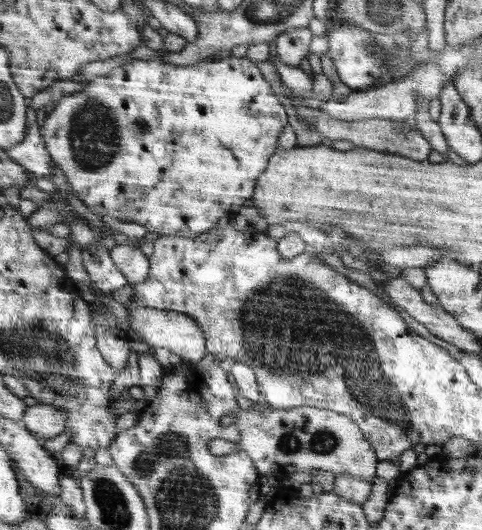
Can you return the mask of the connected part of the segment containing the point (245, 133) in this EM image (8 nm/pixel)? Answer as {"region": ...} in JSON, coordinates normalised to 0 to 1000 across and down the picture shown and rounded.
{"region":[[[479,102],[479,106],[459,104],[438,119],[417,115],[396,125],[355,121],[342,117],[340,109],[272,113],[259,123],[239,126],[226,142],[201,145],[172,174],[131,185],[102,209],[87,251],[112,306],[135,325],[149,351],[149,362],[178,389],[189,391],[195,402],[234,408],[249,415],[270,411],[303,426],[311,438],[328,438],[334,445],[409,445],[440,434],[454,411],[492,400],[517,377],[517,370],[529,366],[525,362],[525,355],[531,355],[529,343],[537,343],[539,332],[554,321],[554,302],[560,302],[562,291],[579,279],[575,260],[587,249],[591,234],[595,215],[587,208],[587,198],[579,196],[571,177],[562,177],[562,166],[550,149],[541,147],[541,136],[533,132],[529,117],[510,108],[490,109]]]}

